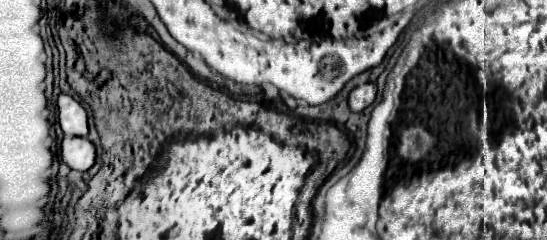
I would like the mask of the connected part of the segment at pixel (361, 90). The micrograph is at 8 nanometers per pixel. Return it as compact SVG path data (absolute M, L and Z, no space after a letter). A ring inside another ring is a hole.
M364 83L360 87L356 87L350 97L348 97L348 103L350 103L350 109L360 113L364 111L366 107L370 107L376 99L376 85L374 83Z

